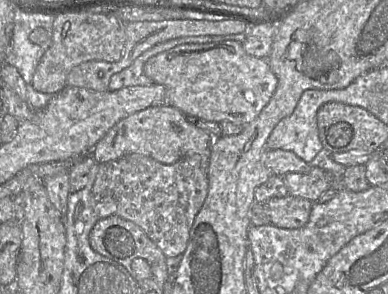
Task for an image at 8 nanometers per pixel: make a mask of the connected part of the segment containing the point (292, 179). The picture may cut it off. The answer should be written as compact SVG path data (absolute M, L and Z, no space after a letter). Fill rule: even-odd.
M313 167L309 173L287 173L283 176L288 193L317 202L319 197L334 186L334 176L319 167Z

